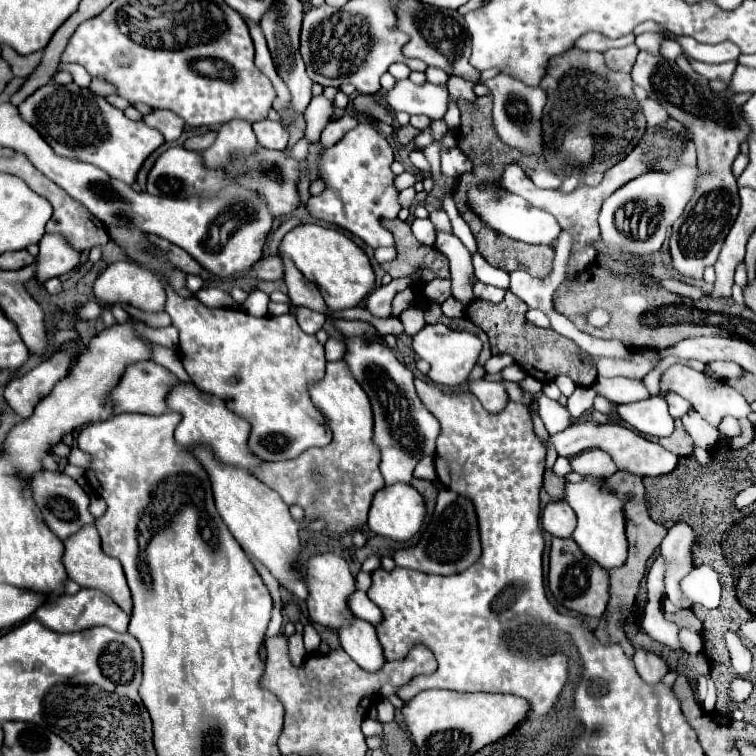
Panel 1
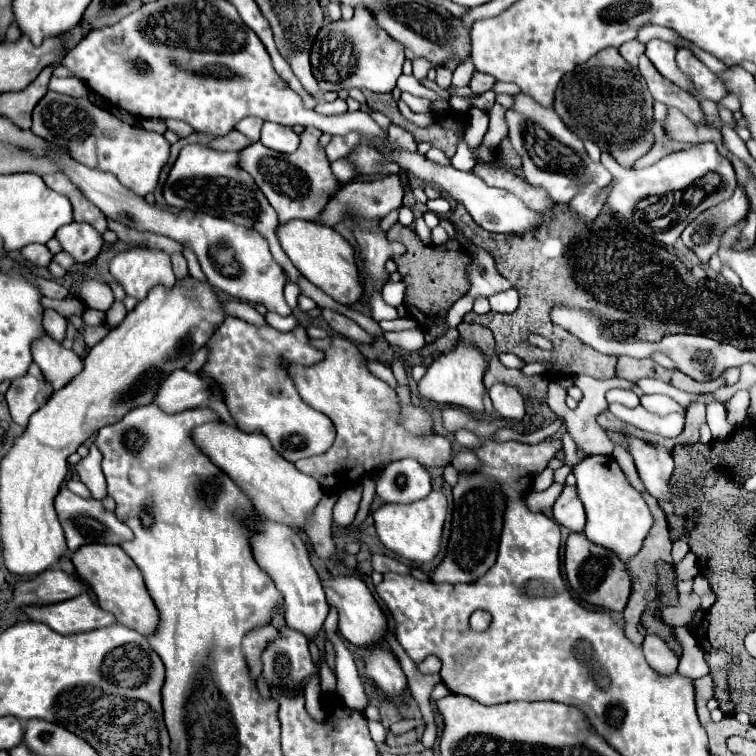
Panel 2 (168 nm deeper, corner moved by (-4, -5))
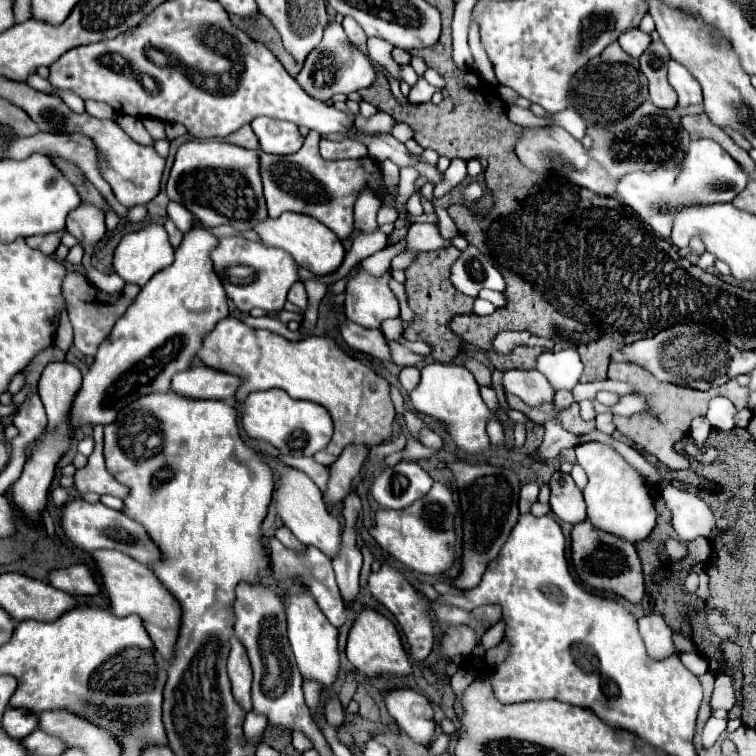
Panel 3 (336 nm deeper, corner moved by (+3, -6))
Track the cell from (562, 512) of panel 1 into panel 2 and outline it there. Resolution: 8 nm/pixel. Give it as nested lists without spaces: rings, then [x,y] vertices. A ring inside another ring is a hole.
[[[564,485],[564,491],[556,499],[552,511],[554,511],[554,519],[560,525],[568,527],[570,531],[584,531],[586,513],[584,513],[584,505],[582,505],[580,497],[576,495],[576,487]]]

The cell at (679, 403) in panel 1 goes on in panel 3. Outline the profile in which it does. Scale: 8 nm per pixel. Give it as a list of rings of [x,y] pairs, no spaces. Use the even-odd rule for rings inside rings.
[[[627,394],[613,408],[605,408],[605,410],[609,410],[611,414],[619,414],[619,416],[631,416],[631,414],[641,414],[641,412],[649,410],[649,404],[641,396]]]

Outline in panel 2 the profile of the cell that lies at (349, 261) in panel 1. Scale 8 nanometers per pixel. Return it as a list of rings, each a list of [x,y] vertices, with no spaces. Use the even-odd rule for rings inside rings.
[[[294,219],[294,221],[288,221],[288,223],[280,223],[278,229],[276,229],[276,237],[278,237],[284,253],[292,259],[292,263],[300,269],[300,273],[310,283],[314,283],[324,293],[328,293],[334,301],[338,301],[342,305],[352,305],[362,297],[354,249],[332,227],[326,227],[326,225],[320,225],[320,223],[314,223],[314,221]]]

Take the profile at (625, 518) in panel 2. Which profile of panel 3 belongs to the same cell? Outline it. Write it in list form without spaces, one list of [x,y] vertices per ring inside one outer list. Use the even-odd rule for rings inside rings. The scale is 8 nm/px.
[[[599,442],[581,444],[575,448],[575,454],[589,478],[587,486],[583,488],[583,498],[587,504],[587,520],[593,524],[593,528],[609,532],[631,544],[645,540],[655,526],[657,512],[653,498],[649,496],[649,490],[637,476],[635,468],[629,466],[613,448]]]

